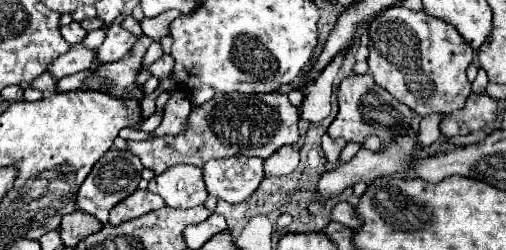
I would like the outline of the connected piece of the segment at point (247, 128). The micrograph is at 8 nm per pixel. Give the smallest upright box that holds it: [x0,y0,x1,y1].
[126,92,299,174]

